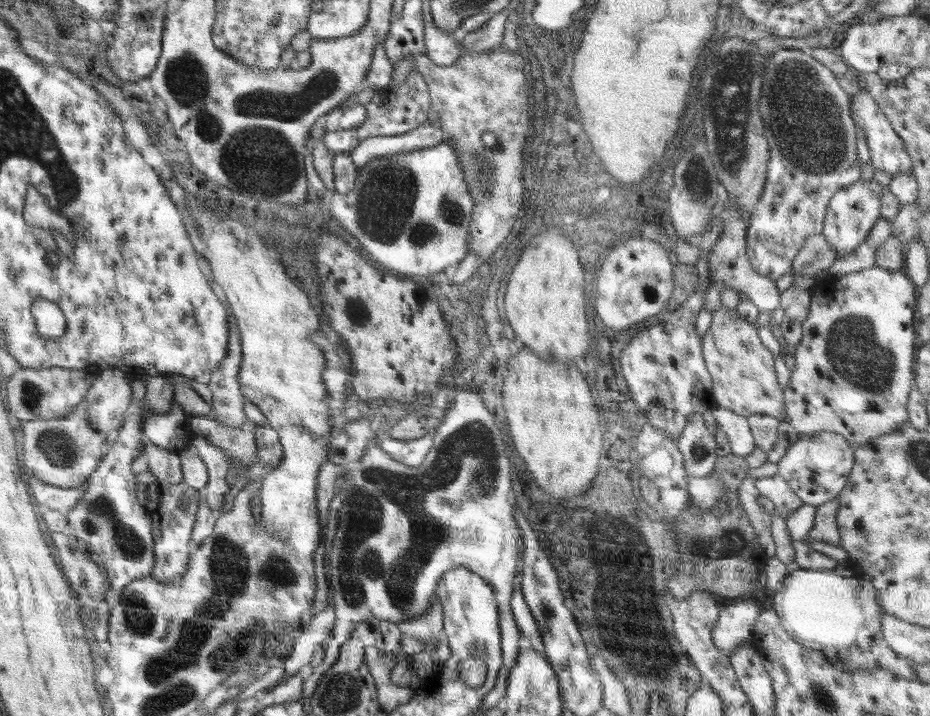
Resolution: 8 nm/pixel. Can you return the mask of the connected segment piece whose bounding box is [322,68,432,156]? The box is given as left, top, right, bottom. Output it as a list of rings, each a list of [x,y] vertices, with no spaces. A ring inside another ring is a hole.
[[[415,68],[411,70],[402,84],[395,84],[392,80],[385,90],[376,92],[365,107],[367,115],[360,126],[328,132],[323,135],[322,141],[333,156],[340,153],[349,153],[360,142],[372,136],[392,136],[410,132],[428,120],[427,115],[432,110],[429,88],[424,77]]]

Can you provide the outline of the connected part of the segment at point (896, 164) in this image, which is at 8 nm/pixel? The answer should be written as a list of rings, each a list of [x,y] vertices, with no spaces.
[[[861,88],[857,95],[850,96],[850,98],[853,121],[862,128],[862,132],[864,132],[866,140],[868,140],[872,167],[882,170],[891,176],[898,175],[899,173],[911,173],[911,156],[906,152],[902,139],[896,134],[888,117],[880,110],[872,95],[864,88]]]

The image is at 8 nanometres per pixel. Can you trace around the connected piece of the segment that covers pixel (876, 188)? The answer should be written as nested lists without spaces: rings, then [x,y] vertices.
[[[860,180],[841,188],[828,203],[822,234],[828,239],[830,246],[842,258],[855,250],[866,240],[867,233],[872,230],[876,221],[881,218],[881,194],[883,187],[876,180]]]

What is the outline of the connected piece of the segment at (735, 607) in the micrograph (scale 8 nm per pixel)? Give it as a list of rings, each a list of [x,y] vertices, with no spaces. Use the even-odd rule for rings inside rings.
[[[753,597],[722,603],[716,626],[712,628],[714,644],[728,658],[733,650],[751,638],[760,609]]]

